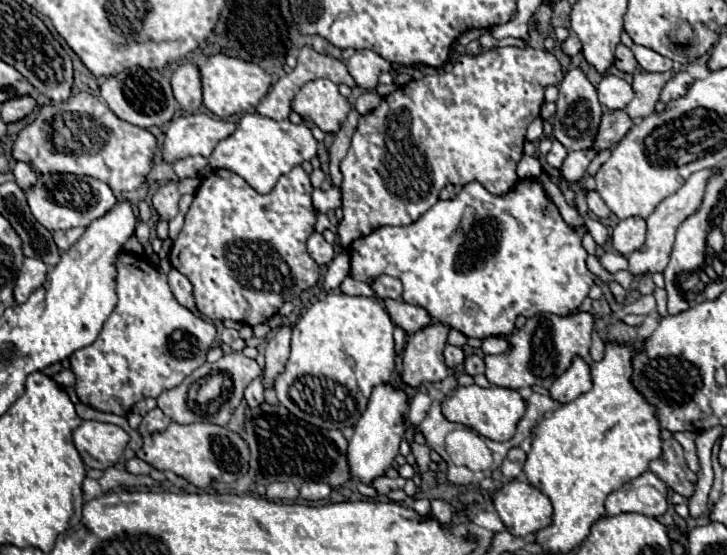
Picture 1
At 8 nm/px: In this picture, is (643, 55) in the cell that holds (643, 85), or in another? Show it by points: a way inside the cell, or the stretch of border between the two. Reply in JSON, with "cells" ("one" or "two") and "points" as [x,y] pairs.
{"cells":"two","points":[[644,71],[662,73],[669,72],[670,70],[676,68]]}

